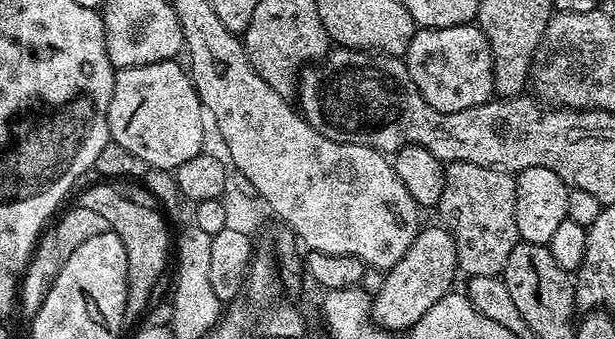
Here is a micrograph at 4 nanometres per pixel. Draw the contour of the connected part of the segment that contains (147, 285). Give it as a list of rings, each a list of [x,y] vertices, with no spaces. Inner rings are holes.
[[[97,182],[101,184],[93,184],[90,186],[90,188],[85,188],[81,192],[81,200],[79,200],[80,207],[86,208],[87,210],[95,210],[95,214],[101,215],[107,223],[109,223],[109,231],[114,232],[117,237],[119,238],[119,242],[123,242],[123,250],[127,250],[127,306],[125,307],[125,315],[126,317],[133,318],[133,316],[137,316],[140,314],[141,311],[144,310],[145,307],[148,306],[149,304],[149,299],[152,298],[153,296],[153,287],[156,286],[157,284],[157,279],[160,278],[161,275],[164,274],[165,272],[165,263],[168,262],[170,263],[171,260],[171,236],[169,240],[169,228],[167,225],[165,225],[165,220],[166,217],[162,215],[160,211],[156,207],[153,208],[148,208],[147,205],[145,204],[140,204],[139,201],[137,200],[132,200],[131,197],[129,196],[124,196],[123,193],[120,192],[119,189],[116,188],[115,185],[116,183],[113,182]]]

